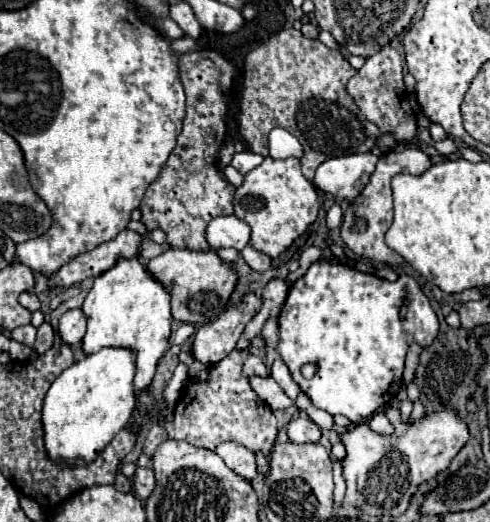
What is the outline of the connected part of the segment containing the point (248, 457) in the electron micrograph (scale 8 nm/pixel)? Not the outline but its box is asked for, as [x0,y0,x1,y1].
[215,443,257,481]

